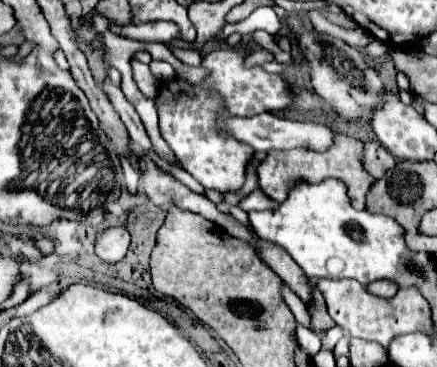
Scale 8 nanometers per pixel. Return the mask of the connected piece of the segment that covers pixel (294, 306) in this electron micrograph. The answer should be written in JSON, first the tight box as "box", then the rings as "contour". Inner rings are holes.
{"box":[281,282,325,339],"contour":[[[285,282],[281,284],[281,294],[285,299],[289,309],[293,313],[295,320],[302,325],[303,327],[311,330],[314,332],[320,339],[323,338],[325,332],[324,331],[317,331],[311,324],[310,315],[308,313],[306,305],[293,293]]]}

